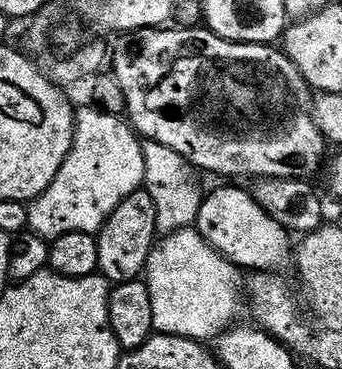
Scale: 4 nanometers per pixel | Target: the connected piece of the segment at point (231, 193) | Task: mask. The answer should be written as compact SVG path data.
M221 186L204 195L195 224L199 233L238 267L255 266L261 272L281 272L288 262L290 265L294 261L295 242L289 239L289 230L280 220L265 210L250 191L248 194L237 186Z

